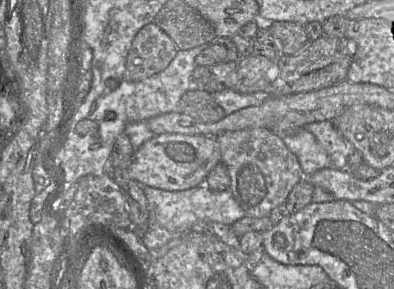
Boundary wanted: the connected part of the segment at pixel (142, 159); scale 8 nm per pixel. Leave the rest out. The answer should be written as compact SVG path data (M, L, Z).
M163 133L154 135L134 151L128 174L141 186L182 191L203 185L208 174L221 161L219 144L214 137Z

